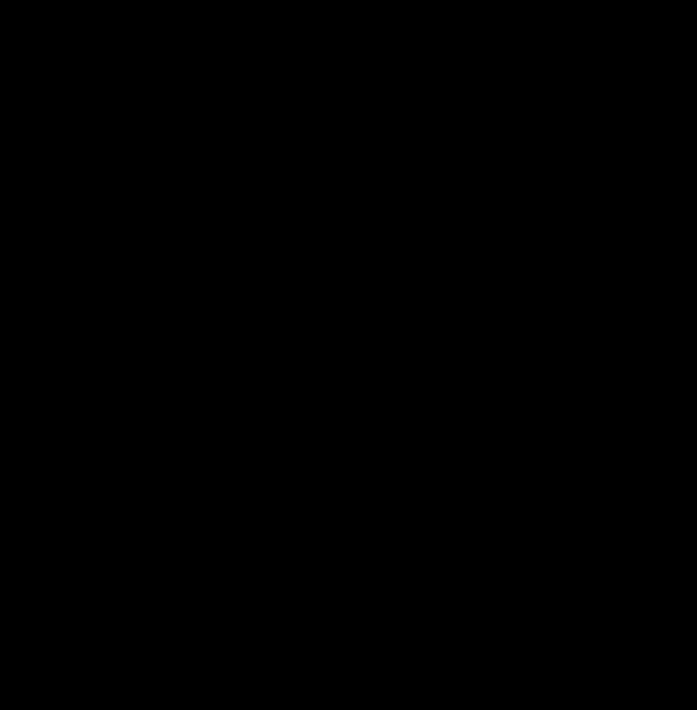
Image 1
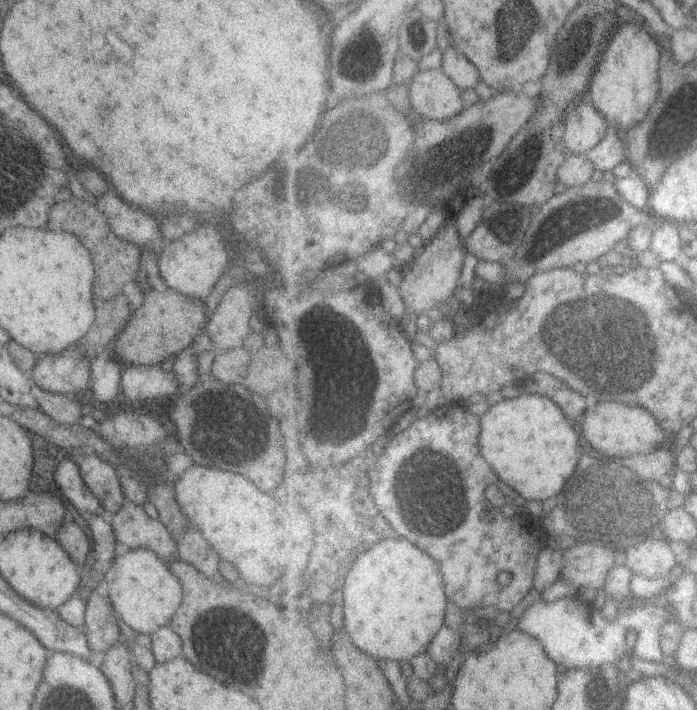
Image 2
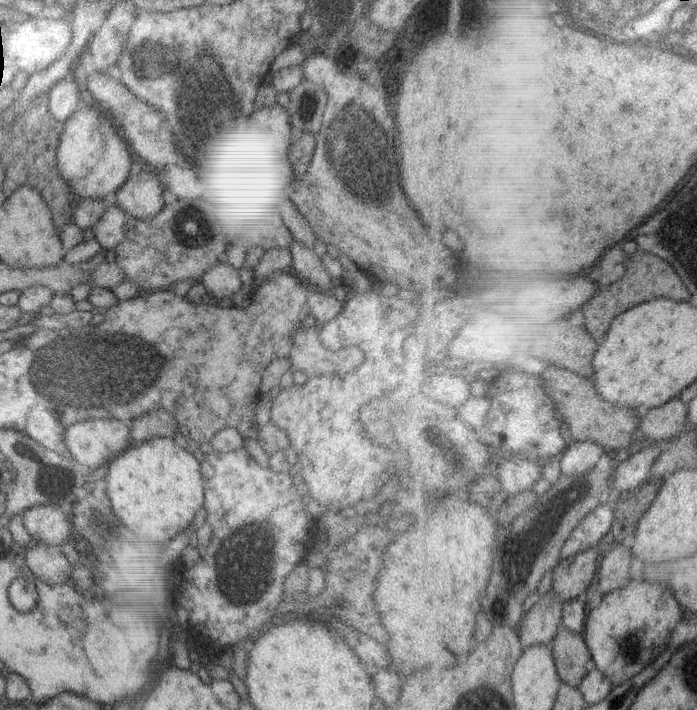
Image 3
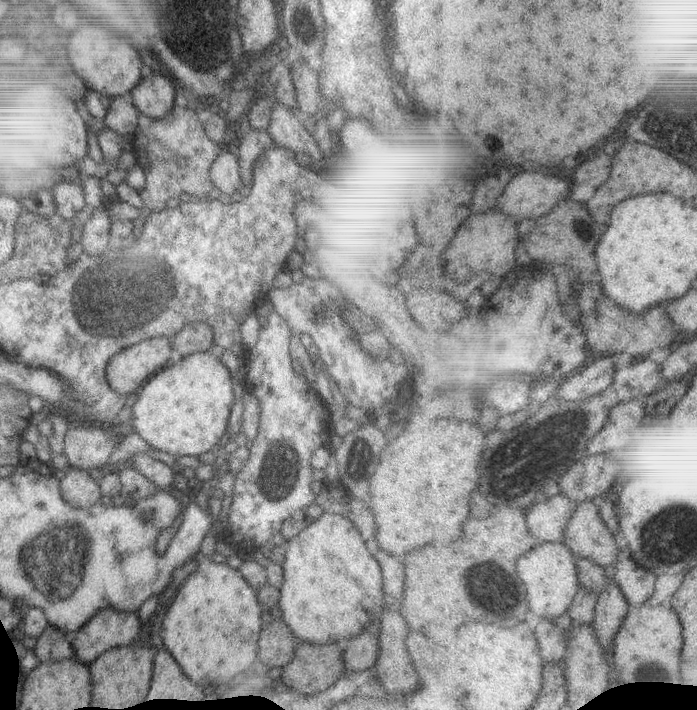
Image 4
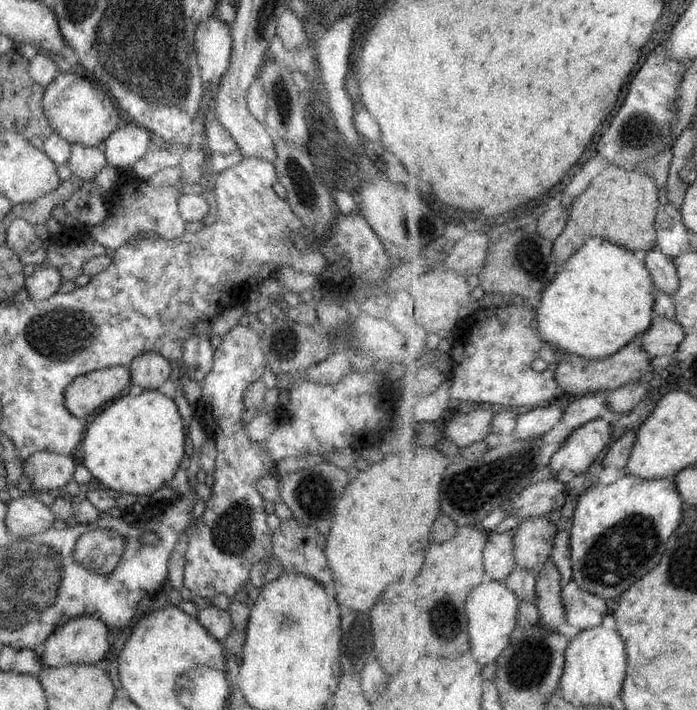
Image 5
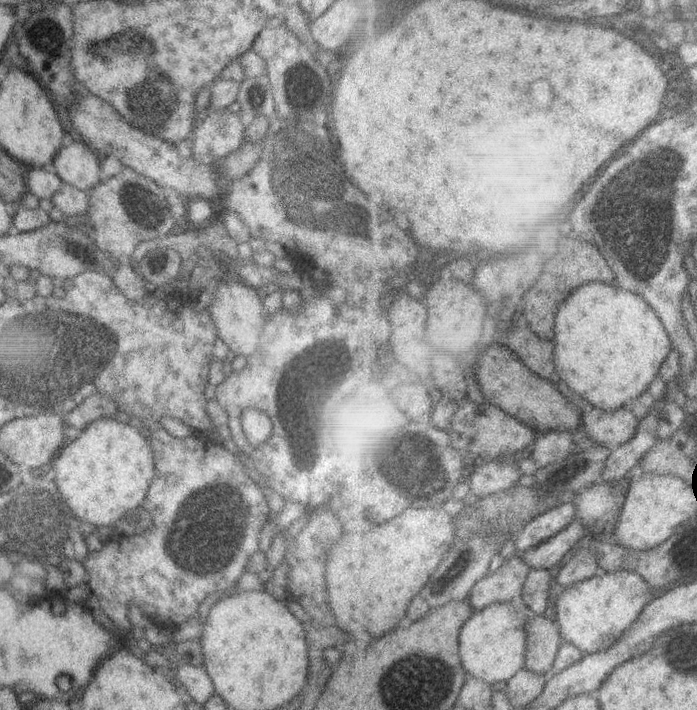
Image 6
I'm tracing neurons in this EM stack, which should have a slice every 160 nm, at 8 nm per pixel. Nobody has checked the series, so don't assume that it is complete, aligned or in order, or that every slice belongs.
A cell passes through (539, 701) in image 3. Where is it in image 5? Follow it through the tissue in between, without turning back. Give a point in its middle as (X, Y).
(493, 612)

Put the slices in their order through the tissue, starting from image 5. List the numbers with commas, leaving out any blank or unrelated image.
5, 4, 3, 6, 2

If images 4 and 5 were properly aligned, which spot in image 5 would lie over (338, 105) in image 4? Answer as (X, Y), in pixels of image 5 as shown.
(307, 144)

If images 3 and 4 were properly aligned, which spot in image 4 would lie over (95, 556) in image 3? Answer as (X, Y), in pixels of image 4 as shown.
(132, 480)

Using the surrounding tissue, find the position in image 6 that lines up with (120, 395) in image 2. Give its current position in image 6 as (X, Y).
(542, 443)

